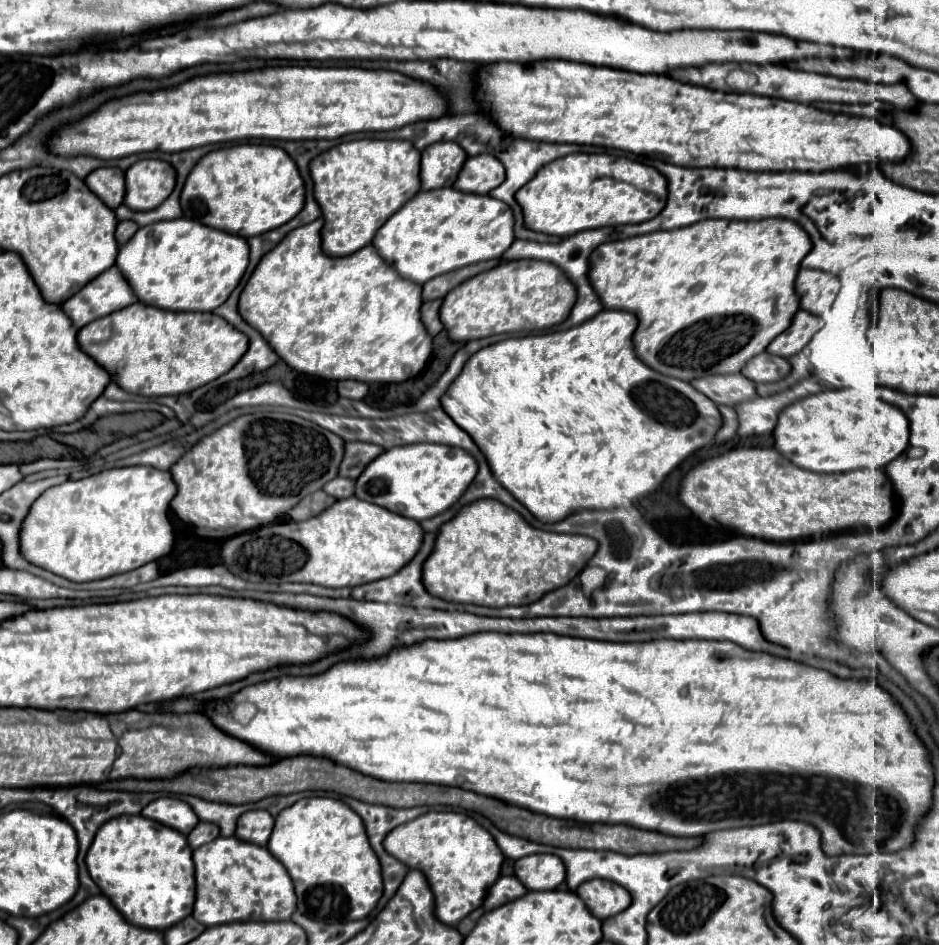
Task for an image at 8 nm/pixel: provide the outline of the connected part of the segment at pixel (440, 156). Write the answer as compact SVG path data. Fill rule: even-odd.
M442 141L426 147L422 151L422 189L440 189L440 187L452 187L464 161L466 151L458 147L454 141Z

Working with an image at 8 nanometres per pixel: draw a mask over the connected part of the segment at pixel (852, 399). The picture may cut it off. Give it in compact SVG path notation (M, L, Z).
M866 385L866 389L861 391L851 388L826 389L818 395L792 403L778 417L778 425L774 429L774 439L776 439L774 447L798 467L818 473L846 473L864 467L876 467L876 469L886 467L908 447L910 423L908 417L898 407L882 401L879 395L882 387L885 386Z

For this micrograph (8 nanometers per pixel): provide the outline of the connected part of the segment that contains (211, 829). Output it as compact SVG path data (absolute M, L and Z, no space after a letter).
M200 821L200 823L194 827L194 831L190 831L190 835L188 835L188 843L190 843L190 847L192 847L192 849L198 849L200 845L214 841L218 835L220 835L218 825Z

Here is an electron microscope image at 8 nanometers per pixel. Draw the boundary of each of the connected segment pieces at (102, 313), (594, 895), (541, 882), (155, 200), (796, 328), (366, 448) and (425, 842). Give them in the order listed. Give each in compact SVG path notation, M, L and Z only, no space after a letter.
M114 265L106 269L102 275L98 275L96 279L92 279L74 297L70 297L62 305L62 309L72 319L74 327L82 329L94 319L106 317L136 301L138 297L134 295L130 283L120 273L120 269Z
M590 879L582 883L576 889L576 893L598 919L608 919L612 915L618 915L632 903L630 893L622 885L606 879Z
M550 853L522 857L516 861L514 871L516 871L516 877L530 891L556 889L566 879L566 867L562 859Z
M160 159L136 161L126 171L126 199L124 199L124 205L128 205L134 211L152 211L174 191L174 185L176 185L176 171L170 163L160 161Z
M800 309L792 321L792 325L780 333L770 345L768 345L768 353L772 355L780 355L780 357L792 357L796 353L800 353L810 339L822 329L822 319Z
M358 441L346 443L346 455L342 459L340 477L358 479L362 475L362 471L366 469L366 465L370 461L374 461L382 451L384 451L384 447L378 447L374 443L358 443Z
M430 811L398 825L384 839L384 847L392 857L426 875L436 901L436 917L454 927L482 905L486 891L500 877L504 861L494 837L472 817L454 811Z

